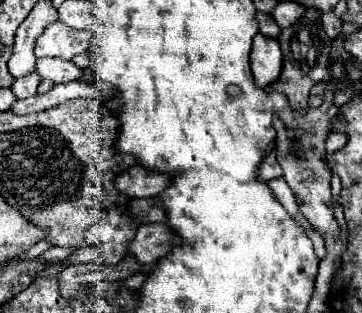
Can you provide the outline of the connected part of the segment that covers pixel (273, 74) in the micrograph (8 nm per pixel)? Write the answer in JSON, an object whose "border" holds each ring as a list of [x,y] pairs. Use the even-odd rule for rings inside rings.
{"border":[[[257,33],[251,49],[251,71],[255,77],[255,85],[265,89],[267,85],[275,83],[281,75],[281,69],[283,69],[283,53],[279,41]]]}

